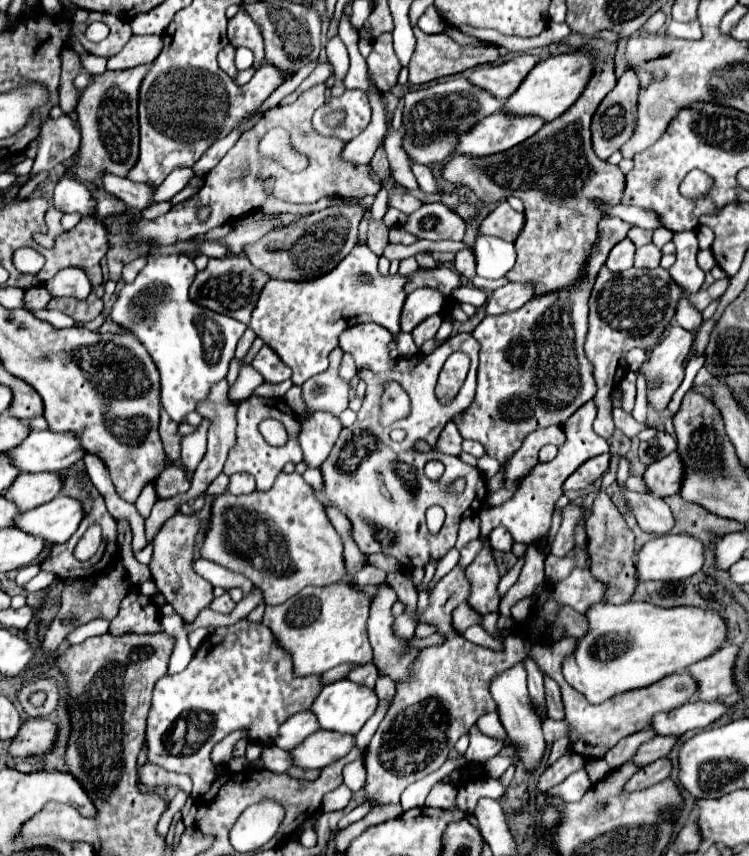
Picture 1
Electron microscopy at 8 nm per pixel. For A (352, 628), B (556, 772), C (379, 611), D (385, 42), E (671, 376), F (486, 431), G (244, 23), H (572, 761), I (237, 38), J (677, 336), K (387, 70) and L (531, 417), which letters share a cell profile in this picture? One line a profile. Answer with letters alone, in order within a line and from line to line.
A
B H
C
D K
E J
F L
G I

